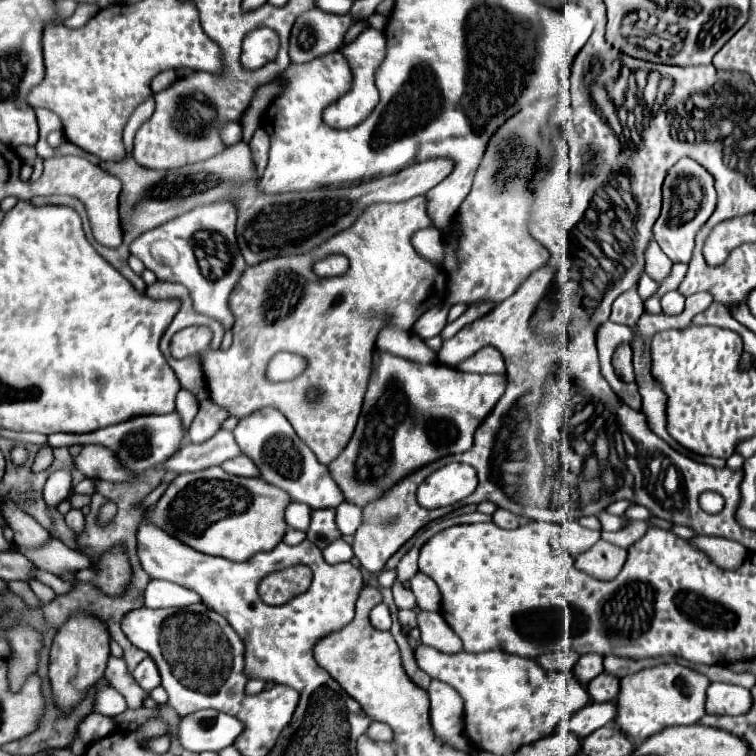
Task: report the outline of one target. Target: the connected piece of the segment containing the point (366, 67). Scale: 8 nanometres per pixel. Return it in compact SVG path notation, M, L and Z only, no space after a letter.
M365 28L353 44L339 50L347 58L347 62L353 70L353 88L343 98L339 98L335 104L325 108L325 114L323 114L325 124L329 124L331 128L351 128L351 126L361 124L373 112L373 108L379 102L379 90L375 86L375 70L385 60L385 46L387 46L387 40L381 30Z

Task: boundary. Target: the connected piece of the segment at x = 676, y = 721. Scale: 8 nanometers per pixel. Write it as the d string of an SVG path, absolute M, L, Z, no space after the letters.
M659 664L653 668L639 670L621 678L621 692L617 698L619 714L617 724L627 732L627 736L641 744L649 736L661 732L667 726L687 726L697 724L705 714L705 692L709 688L709 678L681 664Z

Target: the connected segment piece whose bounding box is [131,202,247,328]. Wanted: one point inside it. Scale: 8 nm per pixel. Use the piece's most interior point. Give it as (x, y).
(199, 249)

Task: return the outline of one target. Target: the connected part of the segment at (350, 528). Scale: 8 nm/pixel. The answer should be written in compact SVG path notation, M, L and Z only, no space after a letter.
M343 502L337 508L337 526L341 530L341 534L353 534L363 520L363 510L357 504L351 502Z

